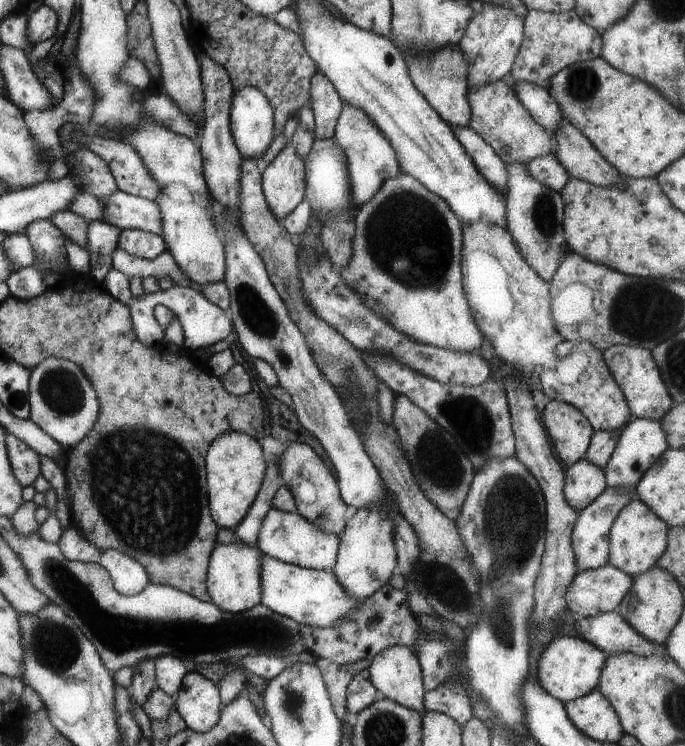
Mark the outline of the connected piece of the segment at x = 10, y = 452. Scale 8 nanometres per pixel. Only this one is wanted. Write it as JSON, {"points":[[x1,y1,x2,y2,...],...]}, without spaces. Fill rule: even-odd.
{"points":[[7,434,7,456,11,462,11,472,15,474,15,480,19,486,31,486,33,478,39,476,39,458,37,454,27,448,21,440]]}

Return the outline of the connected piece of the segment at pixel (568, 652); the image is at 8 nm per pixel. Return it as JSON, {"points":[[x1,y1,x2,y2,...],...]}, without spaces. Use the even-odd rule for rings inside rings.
{"points":[[559,636,555,638,541,654,539,658,539,668,537,668,537,678,539,678,539,684,543,686,543,692,549,694,551,698,555,698,559,704,567,704,575,698,581,698,593,690,597,690,597,684,599,684,599,676,601,676,601,670,603,670,603,664,605,664,607,656,587,644,585,640,581,638,575,638,575,636]]}

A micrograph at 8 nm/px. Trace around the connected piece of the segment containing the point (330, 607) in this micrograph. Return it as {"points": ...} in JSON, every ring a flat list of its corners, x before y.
{"points":[[259,554,259,592,261,604,273,614,285,616,295,624,309,626,331,626,333,620,341,618,345,612,353,610,359,604,357,600,351,600,343,594,331,572,291,566,265,554]]}

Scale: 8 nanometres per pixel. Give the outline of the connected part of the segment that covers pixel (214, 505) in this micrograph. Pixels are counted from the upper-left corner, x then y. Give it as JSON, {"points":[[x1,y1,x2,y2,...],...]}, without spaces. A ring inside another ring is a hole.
{"points":[[241,432,219,434,205,456,207,466,207,494,209,494,209,514,217,530,235,530,239,520,245,516,247,508,255,500,255,494,265,478,261,444]]}

